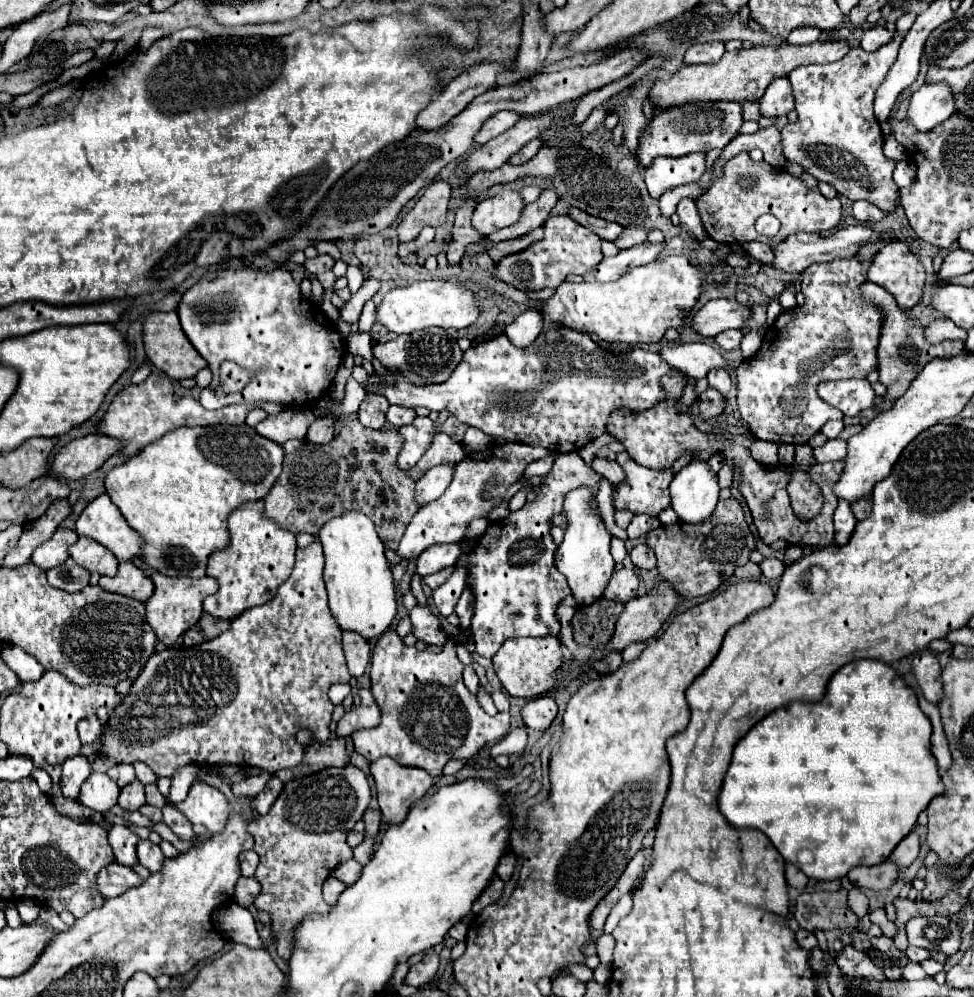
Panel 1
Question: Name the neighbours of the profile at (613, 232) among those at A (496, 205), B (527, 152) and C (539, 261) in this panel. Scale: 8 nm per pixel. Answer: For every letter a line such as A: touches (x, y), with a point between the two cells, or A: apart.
A: apart
B: apart
C: touches (584, 227)

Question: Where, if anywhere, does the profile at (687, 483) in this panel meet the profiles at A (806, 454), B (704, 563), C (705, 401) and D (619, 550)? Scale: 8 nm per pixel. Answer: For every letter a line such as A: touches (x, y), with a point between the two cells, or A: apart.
A: apart
B: touches (703, 521)
C: apart
D: apart

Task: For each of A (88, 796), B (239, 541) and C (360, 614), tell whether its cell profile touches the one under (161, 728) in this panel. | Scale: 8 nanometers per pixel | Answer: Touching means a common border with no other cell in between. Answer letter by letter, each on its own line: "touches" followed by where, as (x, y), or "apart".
A: touches (99, 771)
B: touches (274, 592)
C: touches (326, 586)

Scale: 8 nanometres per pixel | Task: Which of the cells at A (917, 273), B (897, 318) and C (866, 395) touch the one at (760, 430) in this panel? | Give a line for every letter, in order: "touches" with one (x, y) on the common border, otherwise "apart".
A: touches (867, 270)
B: touches (878, 317)
C: touches (834, 379)

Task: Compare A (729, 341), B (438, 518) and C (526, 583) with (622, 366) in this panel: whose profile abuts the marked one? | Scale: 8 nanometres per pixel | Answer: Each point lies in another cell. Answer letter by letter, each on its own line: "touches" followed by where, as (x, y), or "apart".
A: apart
B: touches (532, 445)
C: touches (568, 452)

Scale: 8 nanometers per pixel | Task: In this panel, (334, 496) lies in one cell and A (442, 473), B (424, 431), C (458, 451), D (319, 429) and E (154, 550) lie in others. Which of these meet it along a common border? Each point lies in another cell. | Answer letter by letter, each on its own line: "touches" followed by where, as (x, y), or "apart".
A: touches (413, 495)
B: touches (399, 451)
C: touches (409, 476)
D: touches (322, 443)
E: touches (276, 478)

